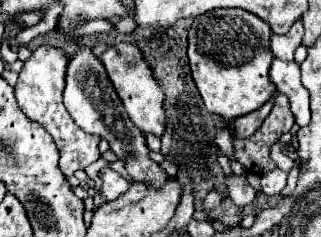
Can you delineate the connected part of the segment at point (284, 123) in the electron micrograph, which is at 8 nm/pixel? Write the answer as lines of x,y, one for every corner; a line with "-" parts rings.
283,93
275,95
275,105
263,125
247,139
233,139
237,161
251,173
263,175
277,165
269,157
271,145
291,129
293,113
289,113
289,99

